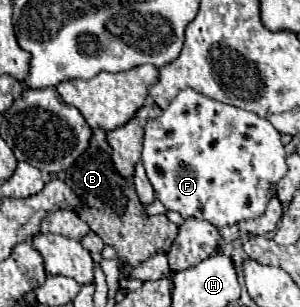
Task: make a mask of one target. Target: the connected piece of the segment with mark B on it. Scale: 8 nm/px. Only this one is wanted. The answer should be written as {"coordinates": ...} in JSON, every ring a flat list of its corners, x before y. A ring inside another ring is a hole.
{"coordinates":[[102,129,92,131,90,147,80,155,80,159,76,159,72,169,66,171,64,181,80,197,80,205,76,207,80,219,84,219,88,227,98,233,106,245,112,245,122,261,126,261,122,277,128,277,130,267,152,257,156,249,168,251,170,243,178,235,178,227,168,221,166,215,148,215,144,211,134,185,112,167,112,147,108,145,106,131]]}

